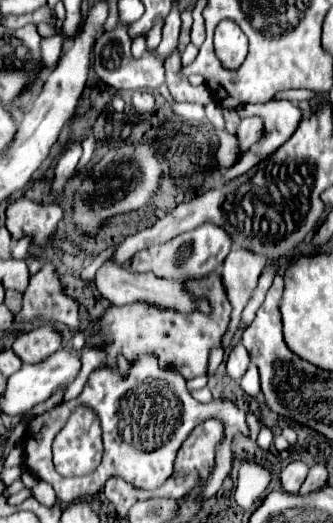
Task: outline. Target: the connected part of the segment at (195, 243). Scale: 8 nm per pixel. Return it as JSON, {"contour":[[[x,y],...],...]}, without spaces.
{"contour":[[[202,224],[196,230],[190,230],[186,234],[180,234],[178,238],[166,242],[166,244],[156,244],[150,246],[146,250],[140,250],[132,256],[130,260],[130,270],[134,272],[154,272],[162,278],[170,278],[170,280],[198,280],[214,270],[218,270],[228,252],[230,252],[230,236],[212,224]]]}

